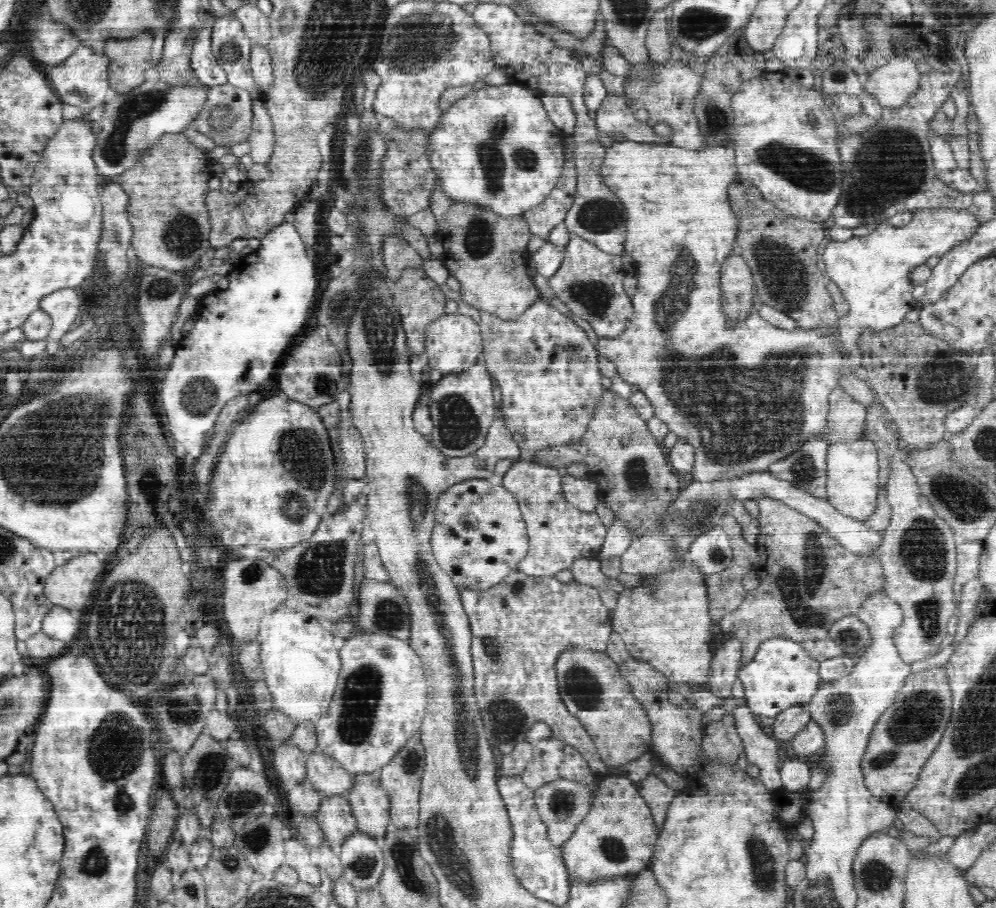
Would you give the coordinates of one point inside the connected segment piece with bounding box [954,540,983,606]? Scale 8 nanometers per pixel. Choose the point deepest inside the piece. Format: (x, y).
(968, 553)

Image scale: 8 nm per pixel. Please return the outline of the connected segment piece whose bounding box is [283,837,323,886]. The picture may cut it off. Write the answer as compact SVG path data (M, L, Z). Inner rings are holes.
M291 837L283 842L285 848L285 862L288 863L299 876L299 880L314 886L320 886L323 874L318 862L308 855L309 847L297 837Z

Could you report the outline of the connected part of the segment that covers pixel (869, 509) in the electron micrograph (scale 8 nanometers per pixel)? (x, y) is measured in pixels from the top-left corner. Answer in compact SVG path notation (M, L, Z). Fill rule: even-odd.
M872 441L834 442L826 454L826 490L830 502L840 514L864 522L876 512L879 498L879 452Z

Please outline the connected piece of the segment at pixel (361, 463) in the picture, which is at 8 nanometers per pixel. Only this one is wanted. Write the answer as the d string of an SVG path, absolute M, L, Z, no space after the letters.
M349 410L341 411L339 437L344 462L342 471L348 478L365 480L366 449Z

